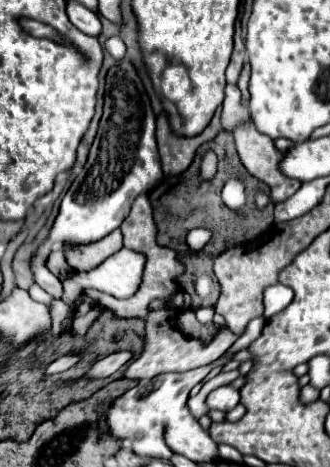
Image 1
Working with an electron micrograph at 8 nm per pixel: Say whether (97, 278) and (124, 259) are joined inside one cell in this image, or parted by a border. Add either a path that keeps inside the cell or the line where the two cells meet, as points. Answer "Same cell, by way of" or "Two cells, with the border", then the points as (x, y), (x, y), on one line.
Same cell, by way of (113, 272)

